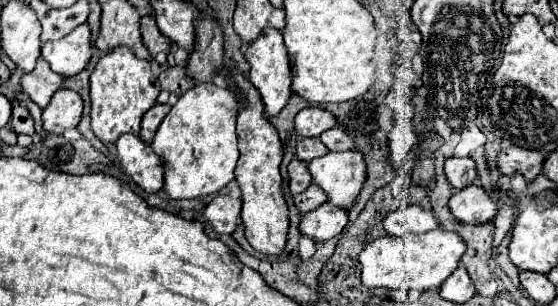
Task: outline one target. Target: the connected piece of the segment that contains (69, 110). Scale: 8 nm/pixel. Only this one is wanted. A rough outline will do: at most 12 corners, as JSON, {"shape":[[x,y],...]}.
{"shape":[[62,87],[42,111],[44,129],[62,135],[82,119],[82,97]]}

